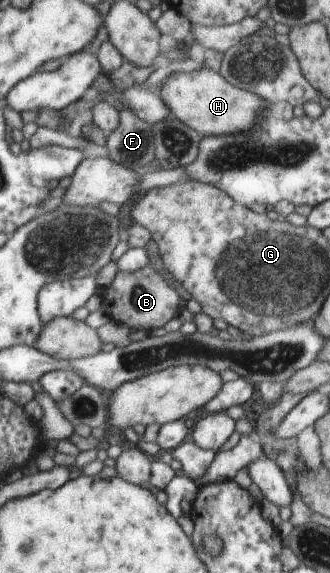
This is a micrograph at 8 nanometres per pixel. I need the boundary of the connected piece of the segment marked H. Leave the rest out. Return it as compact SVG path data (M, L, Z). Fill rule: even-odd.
M210 68L178 76L172 73L158 92L169 108L170 114L187 124L202 138L247 133L257 126L259 115L264 113L266 108L266 102L256 93L230 84L219 72Z

